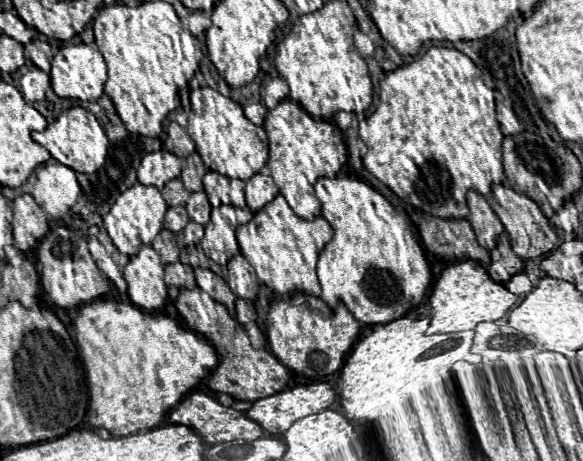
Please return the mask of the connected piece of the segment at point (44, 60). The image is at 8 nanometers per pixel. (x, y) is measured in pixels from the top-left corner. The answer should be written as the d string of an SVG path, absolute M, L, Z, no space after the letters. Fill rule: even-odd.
M33 40L25 45L24 55L38 68L42 68L44 72L50 72L50 60L54 57L54 54L52 47L46 42L46 40Z

